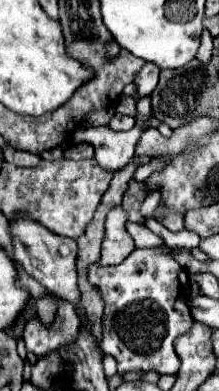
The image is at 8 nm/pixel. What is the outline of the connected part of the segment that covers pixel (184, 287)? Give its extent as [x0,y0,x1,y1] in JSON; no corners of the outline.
[87,246,193,374]

